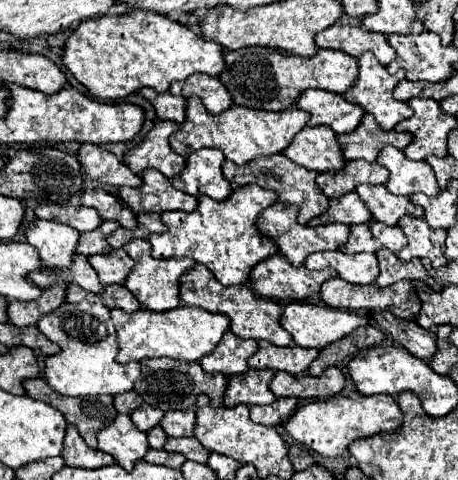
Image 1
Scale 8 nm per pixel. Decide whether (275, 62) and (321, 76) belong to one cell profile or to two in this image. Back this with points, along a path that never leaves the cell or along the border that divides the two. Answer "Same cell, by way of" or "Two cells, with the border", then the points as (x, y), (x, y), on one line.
Same cell, by way of (318, 69)

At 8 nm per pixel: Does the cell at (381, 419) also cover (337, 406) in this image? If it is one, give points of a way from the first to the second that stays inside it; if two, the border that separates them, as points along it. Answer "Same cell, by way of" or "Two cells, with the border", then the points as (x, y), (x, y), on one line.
Same cell, by way of (358, 411)

